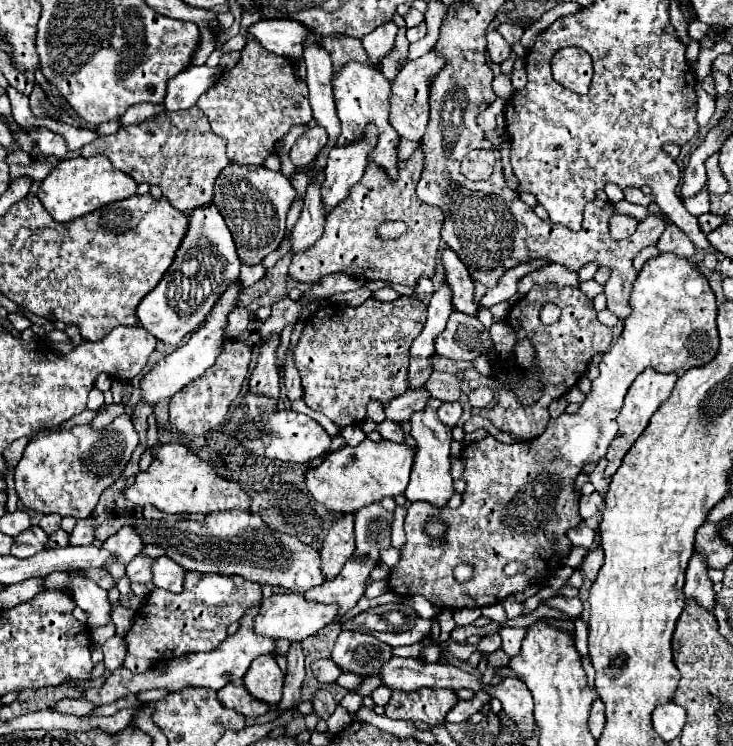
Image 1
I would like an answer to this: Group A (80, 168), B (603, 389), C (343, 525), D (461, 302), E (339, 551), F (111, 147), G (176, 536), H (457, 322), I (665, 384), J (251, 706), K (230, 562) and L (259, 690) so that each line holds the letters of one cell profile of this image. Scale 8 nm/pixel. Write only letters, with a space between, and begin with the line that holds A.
A
B
C E
D
F
G K
H
I
J
L

